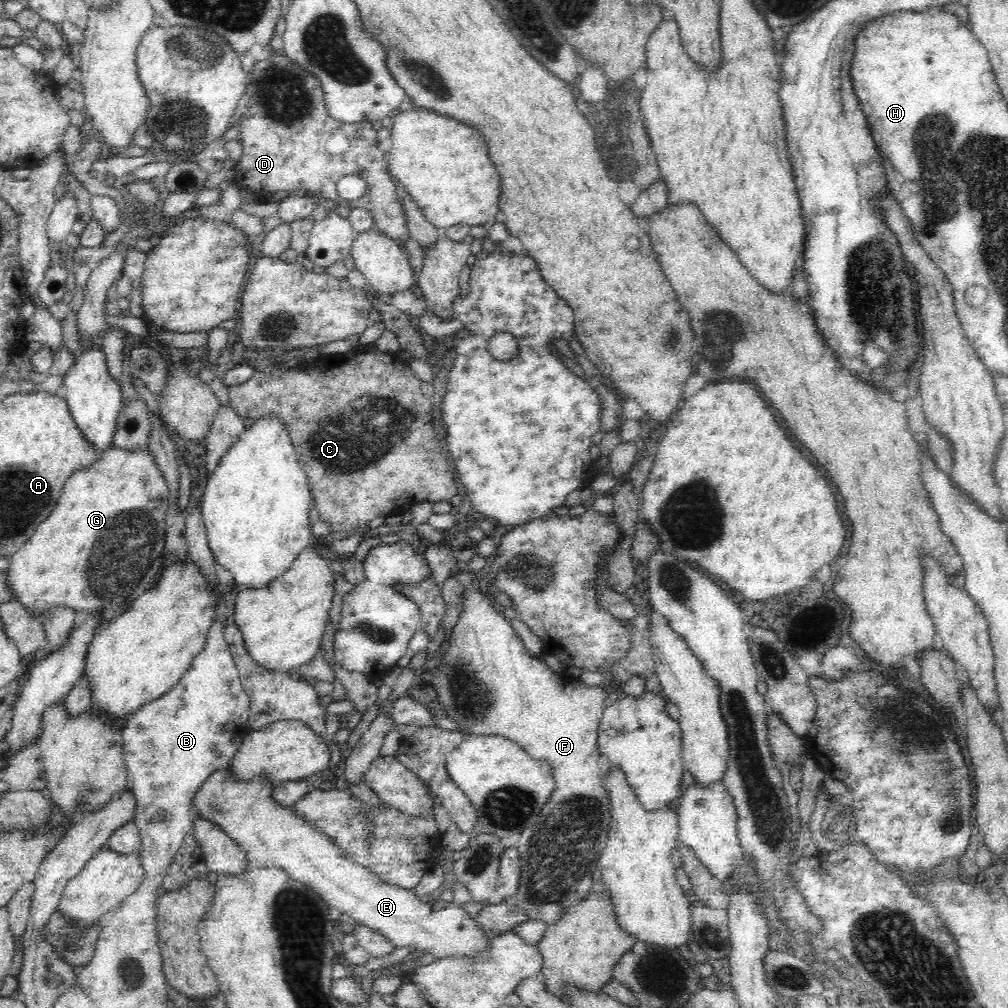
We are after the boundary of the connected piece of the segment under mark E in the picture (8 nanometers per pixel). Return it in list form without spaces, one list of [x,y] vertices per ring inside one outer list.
[[[230,766],[222,770],[216,770],[199,787],[195,800],[196,811],[204,815],[210,821],[216,823],[234,842],[245,852],[247,864],[252,866],[276,866],[288,872],[292,879],[317,891],[323,898],[326,906],[336,914],[346,914],[357,926],[365,926],[377,932],[395,948],[410,948],[418,950],[420,954],[432,956],[433,960],[444,960],[444,958],[478,958],[488,948],[492,938],[487,931],[482,929],[472,915],[468,914],[461,905],[448,903],[442,910],[434,910],[431,900],[422,902],[414,890],[408,890],[398,885],[386,882],[378,874],[375,874],[366,866],[354,863],[346,857],[346,853],[336,845],[332,837],[326,835],[320,827],[308,821],[300,811],[295,810],[295,805],[283,806],[275,800],[275,786],[267,774],[258,774],[247,781],[236,779]]]

